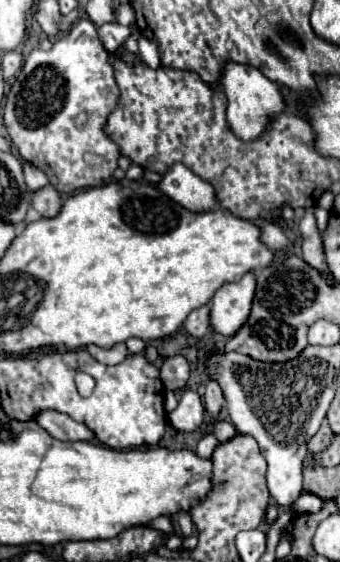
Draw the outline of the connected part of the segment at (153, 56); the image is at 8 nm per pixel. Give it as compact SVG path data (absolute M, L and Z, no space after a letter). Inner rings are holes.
M145 36L139 38L139 56L141 60L149 66L149 68L159 68L161 62L159 62L159 52L155 48L155 44L151 40L147 40Z

